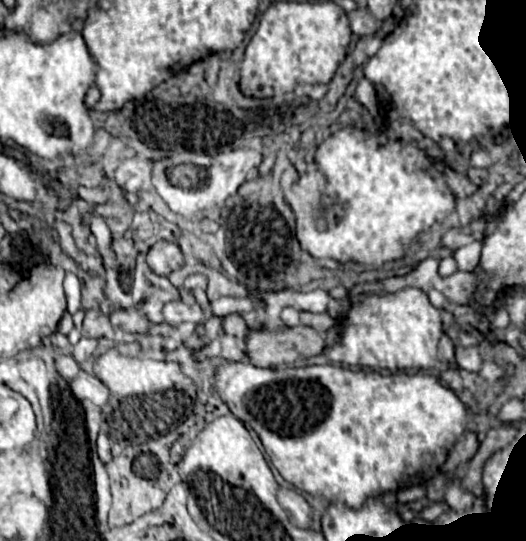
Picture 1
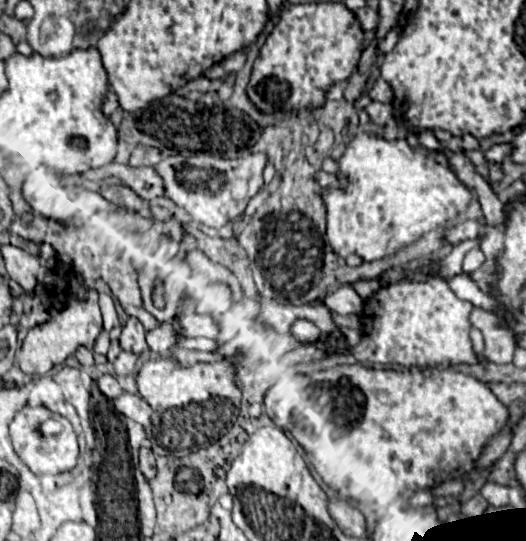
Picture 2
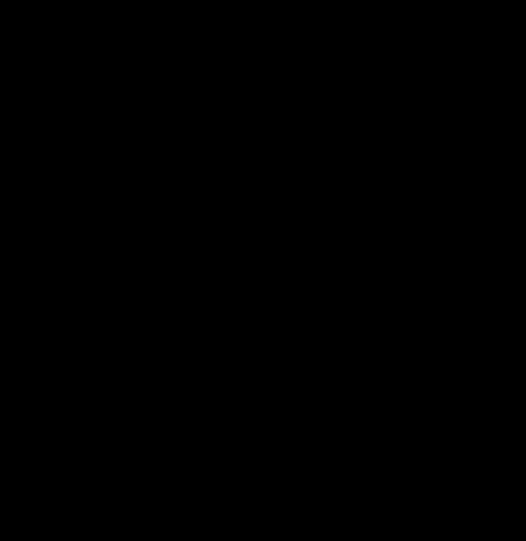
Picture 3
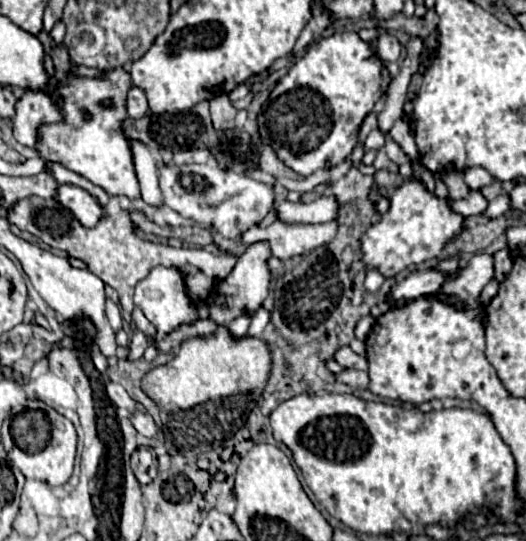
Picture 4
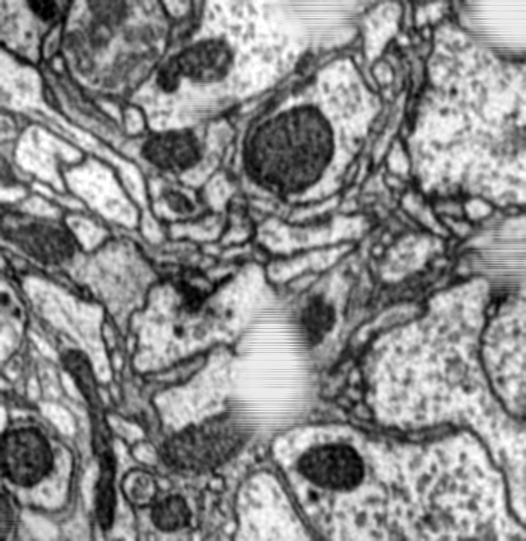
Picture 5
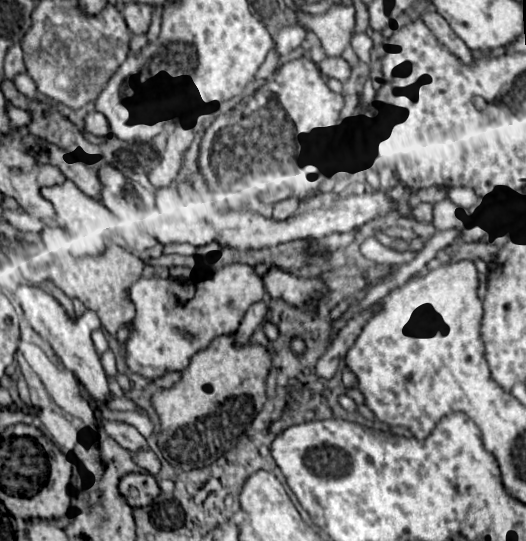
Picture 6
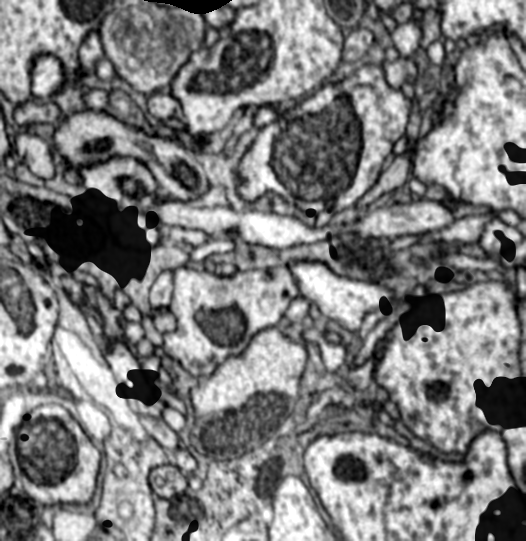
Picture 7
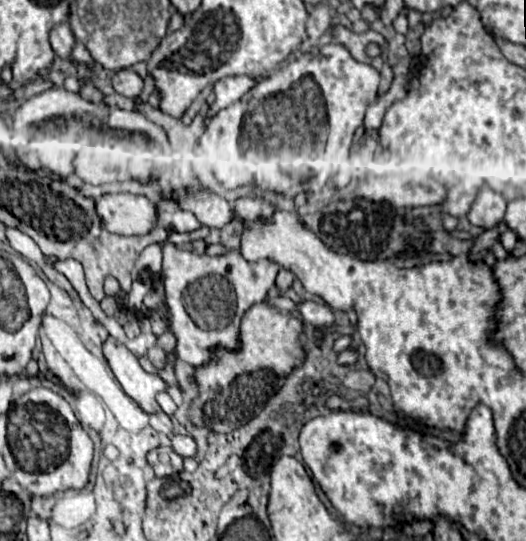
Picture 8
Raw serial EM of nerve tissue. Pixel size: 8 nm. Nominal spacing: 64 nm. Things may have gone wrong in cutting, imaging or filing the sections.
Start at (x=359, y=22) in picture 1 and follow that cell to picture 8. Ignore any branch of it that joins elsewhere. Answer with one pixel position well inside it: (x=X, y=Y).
(x=357, y=43)

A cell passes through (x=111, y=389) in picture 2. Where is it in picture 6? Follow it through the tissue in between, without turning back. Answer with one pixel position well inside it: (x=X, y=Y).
(x=128, y=437)

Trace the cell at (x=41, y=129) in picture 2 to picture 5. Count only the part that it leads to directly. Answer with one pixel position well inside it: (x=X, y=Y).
(x=97, y=183)

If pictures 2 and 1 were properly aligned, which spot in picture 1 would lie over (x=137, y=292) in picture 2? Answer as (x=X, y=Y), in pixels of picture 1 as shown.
(x=103, y=276)

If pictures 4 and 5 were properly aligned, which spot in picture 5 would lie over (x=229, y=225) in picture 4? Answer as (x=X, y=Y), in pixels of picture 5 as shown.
(x=224, y=250)

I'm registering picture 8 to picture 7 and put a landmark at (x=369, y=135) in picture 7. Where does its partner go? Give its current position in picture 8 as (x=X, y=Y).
(x=337, y=109)

